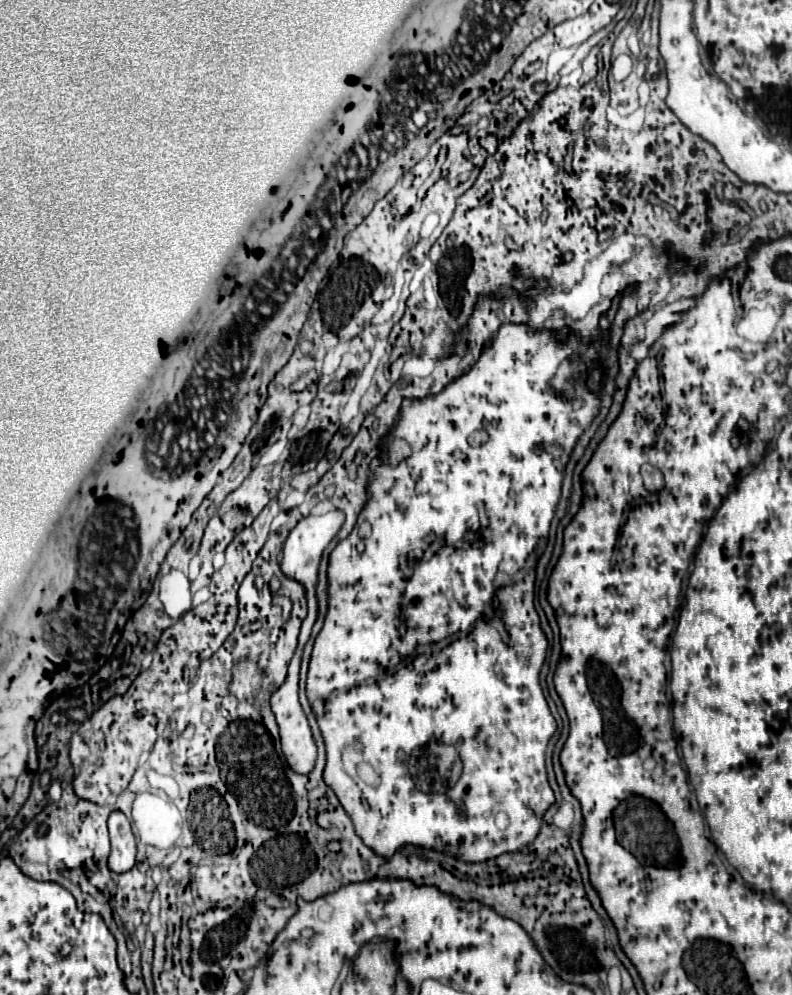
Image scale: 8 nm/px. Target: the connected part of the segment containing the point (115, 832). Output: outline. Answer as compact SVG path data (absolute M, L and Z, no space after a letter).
M119 810L111 812L109 834L111 834L109 868L117 874L131 870L135 864L135 838L133 838L129 820L123 812Z

